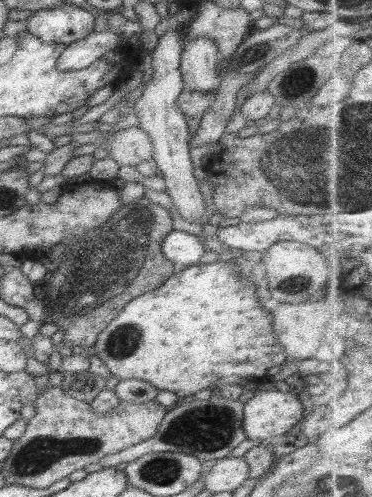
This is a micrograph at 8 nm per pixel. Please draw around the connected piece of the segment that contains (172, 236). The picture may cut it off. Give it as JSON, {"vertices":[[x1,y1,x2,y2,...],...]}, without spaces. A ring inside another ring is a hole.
{"vertices":[[172,230,161,245,164,256,178,268,199,263,205,254,201,238,186,231]]}

